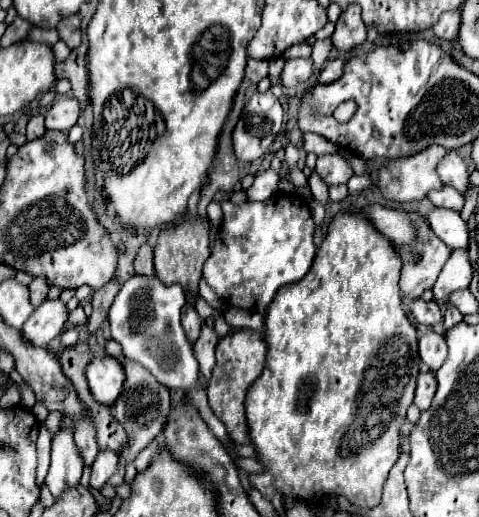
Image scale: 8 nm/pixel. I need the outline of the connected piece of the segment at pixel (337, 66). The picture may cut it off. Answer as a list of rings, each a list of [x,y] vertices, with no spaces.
[[[334,59],[334,61],[328,61],[320,73],[320,83],[328,85],[328,83],[334,83],[342,77],[344,73],[344,61],[342,59]]]

